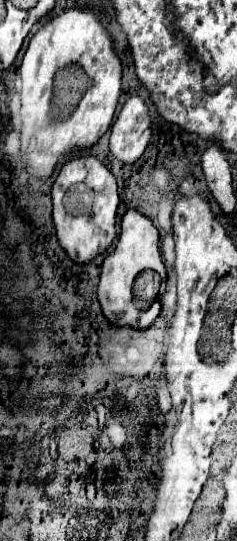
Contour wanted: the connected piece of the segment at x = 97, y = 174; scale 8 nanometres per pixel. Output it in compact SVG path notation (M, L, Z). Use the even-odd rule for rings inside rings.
M79 156L63 164L53 184L53 222L57 240L77 264L89 264L115 240L115 212L119 206L117 182L107 166L95 156Z

